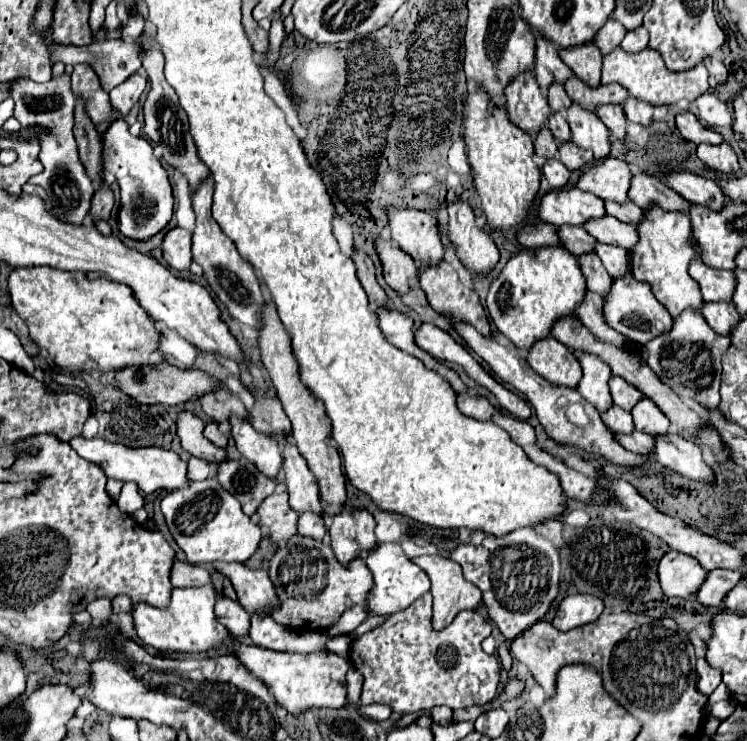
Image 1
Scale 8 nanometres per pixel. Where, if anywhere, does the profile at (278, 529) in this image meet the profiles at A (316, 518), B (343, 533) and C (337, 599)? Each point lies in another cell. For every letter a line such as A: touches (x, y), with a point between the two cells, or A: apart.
A: touches (297, 523)
B: apart
C: touches (289, 538)

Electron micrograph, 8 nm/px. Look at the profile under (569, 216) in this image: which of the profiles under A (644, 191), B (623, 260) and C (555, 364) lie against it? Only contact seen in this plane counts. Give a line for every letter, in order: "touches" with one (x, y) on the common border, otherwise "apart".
A: apart
B: apart
C: apart

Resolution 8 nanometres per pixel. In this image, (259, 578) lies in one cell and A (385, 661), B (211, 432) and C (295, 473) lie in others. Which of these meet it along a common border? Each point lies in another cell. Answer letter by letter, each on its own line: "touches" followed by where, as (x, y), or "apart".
A: apart
B: apart
C: apart

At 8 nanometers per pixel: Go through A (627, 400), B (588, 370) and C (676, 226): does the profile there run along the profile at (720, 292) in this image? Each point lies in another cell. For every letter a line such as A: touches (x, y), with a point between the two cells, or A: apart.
A: apart
B: apart
C: touches (694, 279)

